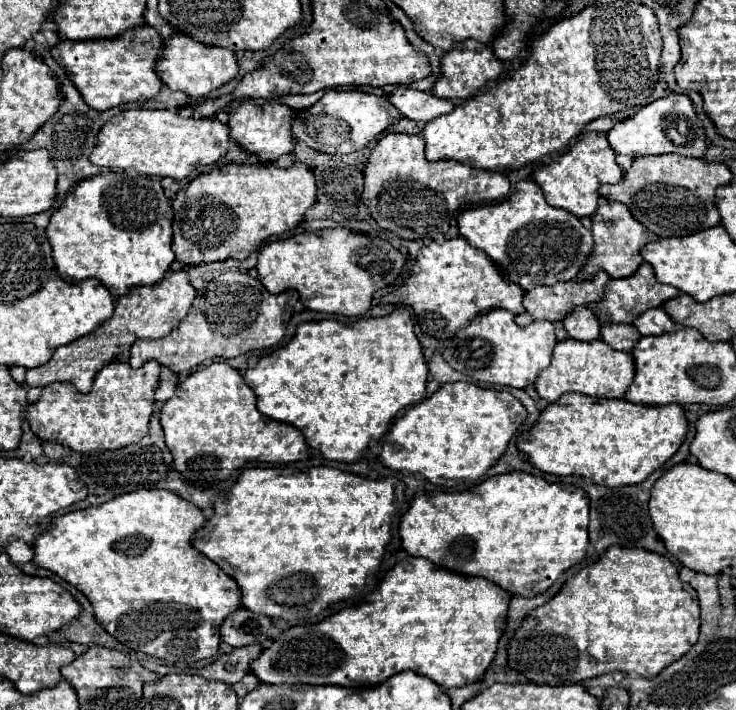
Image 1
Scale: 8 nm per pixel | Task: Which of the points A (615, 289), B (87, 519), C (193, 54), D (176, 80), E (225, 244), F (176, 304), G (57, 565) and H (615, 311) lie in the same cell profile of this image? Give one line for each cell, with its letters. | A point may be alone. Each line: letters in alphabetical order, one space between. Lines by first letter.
A H
B G
C D
E
F

